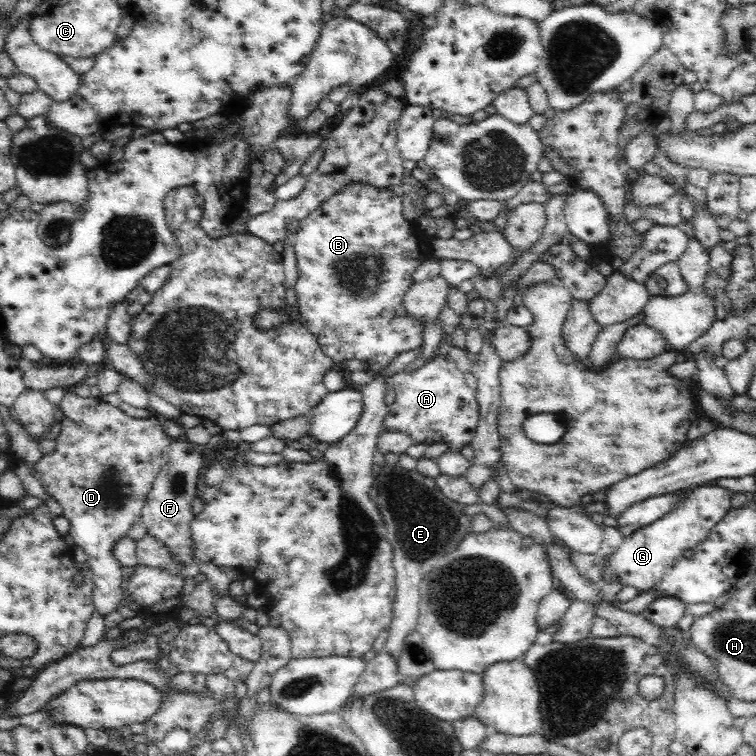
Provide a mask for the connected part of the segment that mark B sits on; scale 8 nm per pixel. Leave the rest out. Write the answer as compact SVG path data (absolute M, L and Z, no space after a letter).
M350 184L346 186L344 190L340 190L338 194L334 194L332 198L326 199L318 206L314 212L311 212L302 222L299 222L297 226L294 227L294 232L296 235L296 245L294 250L296 252L296 259L298 261L298 271L300 278L295 286L296 295L298 296L298 301L300 305L300 312L295 312L290 306L287 307L286 311L261 311L256 315L256 325L259 330L270 330L270 328L276 328L280 324L286 324L286 322L299 322L311 334L316 336L322 351L332 358L332 362L335 367L341 368L342 364L348 360L358 358L358 360L368 360L369 361L369 371L377 371L383 366L386 366L390 360L396 358L400 353L406 351L412 351L417 349L422 342L422 335L424 332L424 327L420 321L414 321L414 319L408 319L404 309L402 309L402 299L404 298L404 292L408 291L408 288L412 286L412 272L416 266L420 266L427 261L435 260L433 257L432 249L428 241L430 237L425 232L422 232L418 225L414 225L412 222L405 221L402 216L401 210L405 207L405 203L401 198L388 191L386 188L374 188L373 186L368 186L367 184Z

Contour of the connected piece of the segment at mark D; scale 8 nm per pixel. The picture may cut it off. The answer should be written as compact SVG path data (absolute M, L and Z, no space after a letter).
M65 391L64 397L56 405L62 418L60 430L53 439L54 450L42 456L36 463L26 463L30 474L40 482L47 496L51 496L62 506L63 517L69 522L69 534L74 544L87 554L87 567L92 573L93 605L100 616L119 612L127 602L122 589L122 565L114 555L118 542L125 540L132 526L141 522L141 512L151 491L157 473L168 462L168 447L172 437L166 434L164 424L156 417L145 419L126 416L118 407L112 407L101 400L82 398L75 392Z

